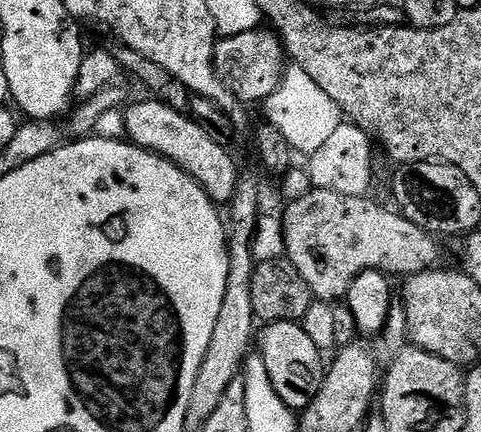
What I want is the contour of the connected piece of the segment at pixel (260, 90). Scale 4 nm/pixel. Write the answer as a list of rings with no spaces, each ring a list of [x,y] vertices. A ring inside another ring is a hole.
[[[267,28],[242,32],[240,35],[223,36],[215,43],[215,70],[219,74],[219,79],[235,93],[236,99],[243,104],[248,104],[247,102],[256,102],[256,104],[266,102],[267,97],[276,93],[285,82],[285,78],[283,79],[283,58],[285,62],[283,43],[280,42],[278,33],[265,29]]]

